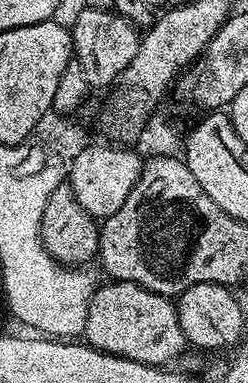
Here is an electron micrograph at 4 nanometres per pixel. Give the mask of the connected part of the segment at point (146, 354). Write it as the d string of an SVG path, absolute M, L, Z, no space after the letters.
M107 281L107 284L96 286L91 297L89 313L83 330L86 342L106 355L120 355L129 361L141 361L151 367L171 365L185 348L185 340L181 333L181 321L177 321L174 302L168 296L158 295L136 283Z

